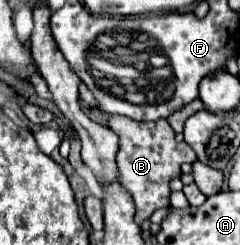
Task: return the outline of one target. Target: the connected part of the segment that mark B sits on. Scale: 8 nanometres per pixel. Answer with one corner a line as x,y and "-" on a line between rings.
108,114
108,128
120,136
120,150
118,150
120,184
134,198
136,224
140,226
144,220
152,216
154,210
170,206
170,180
180,178
180,166
184,162
194,162
196,154
186,142
174,140
174,130
170,128
166,118
158,122
136,122
128,116

